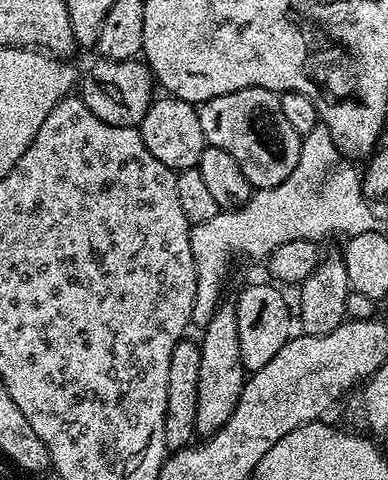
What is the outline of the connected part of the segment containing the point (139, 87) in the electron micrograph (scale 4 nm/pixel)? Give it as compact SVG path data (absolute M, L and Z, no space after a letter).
M98 58L96 62L97 64L86 75L84 72L80 76L79 98L85 102L87 109L91 109L95 117L99 117L99 121L107 121L107 125L137 127L155 98L155 80L152 71L144 62L137 59L111 61Z

